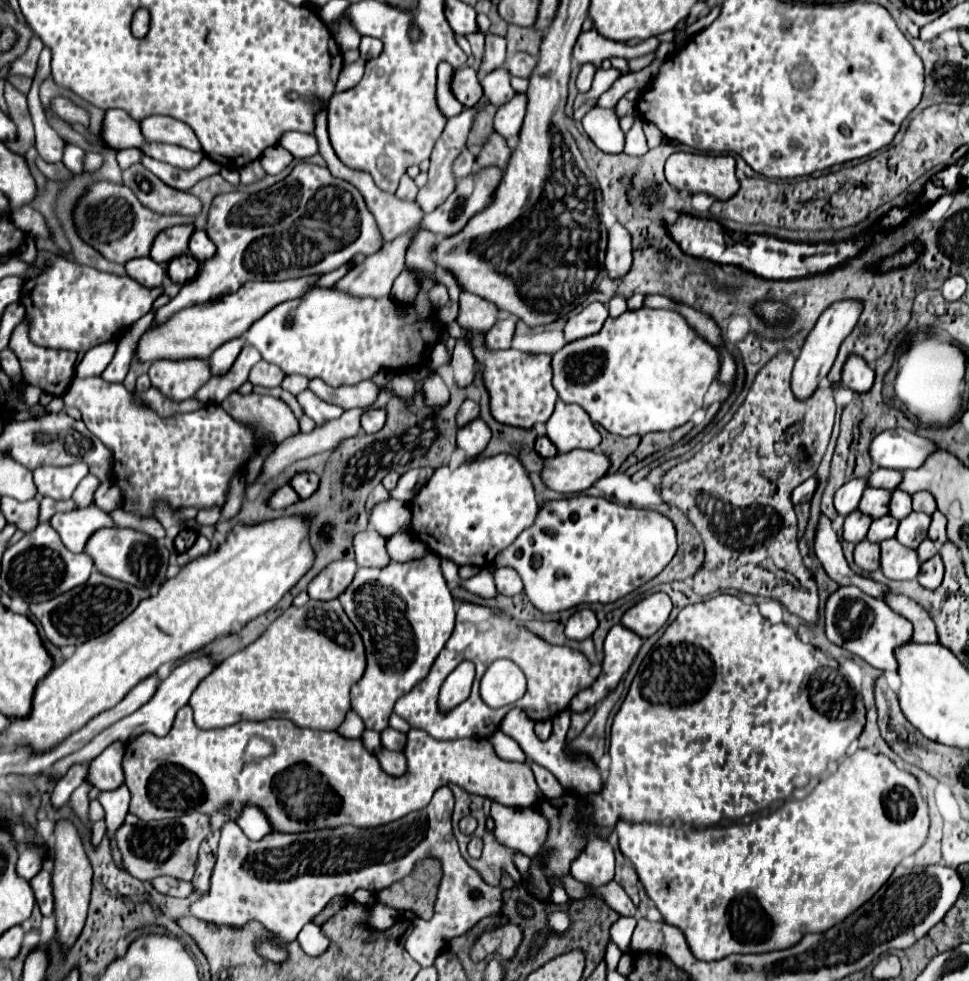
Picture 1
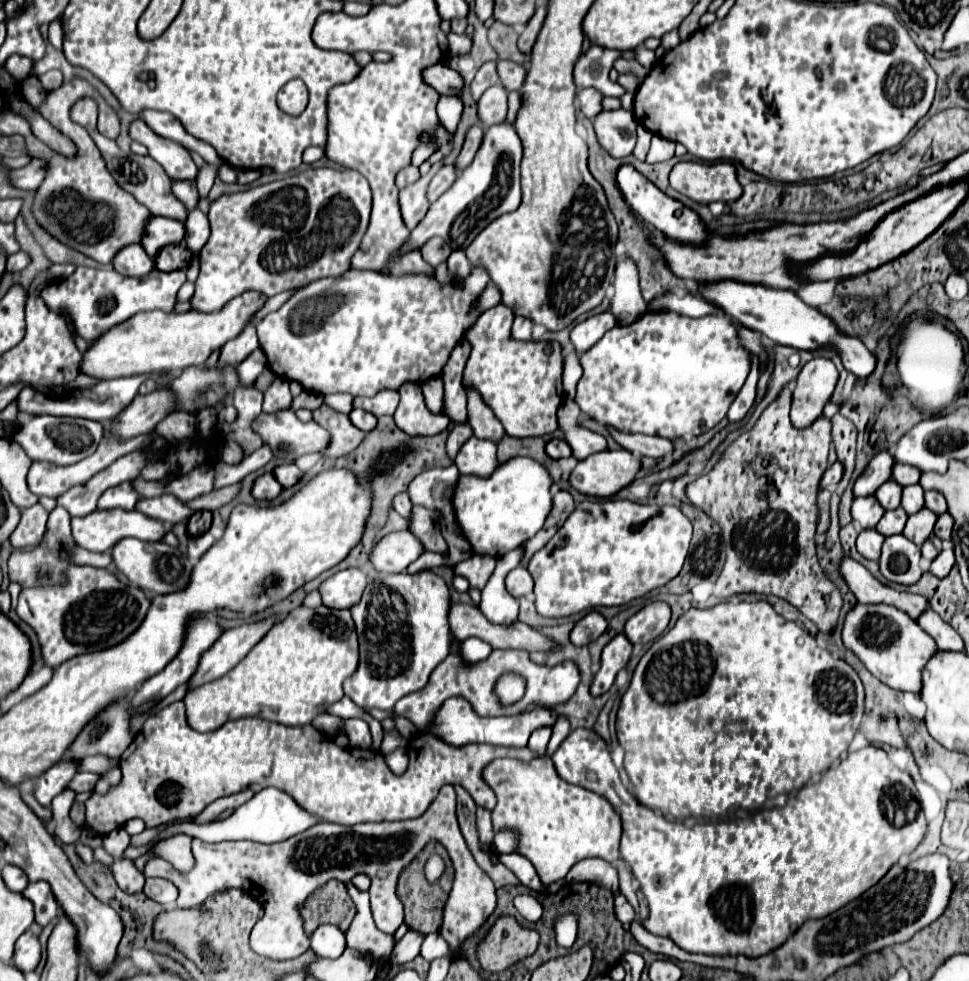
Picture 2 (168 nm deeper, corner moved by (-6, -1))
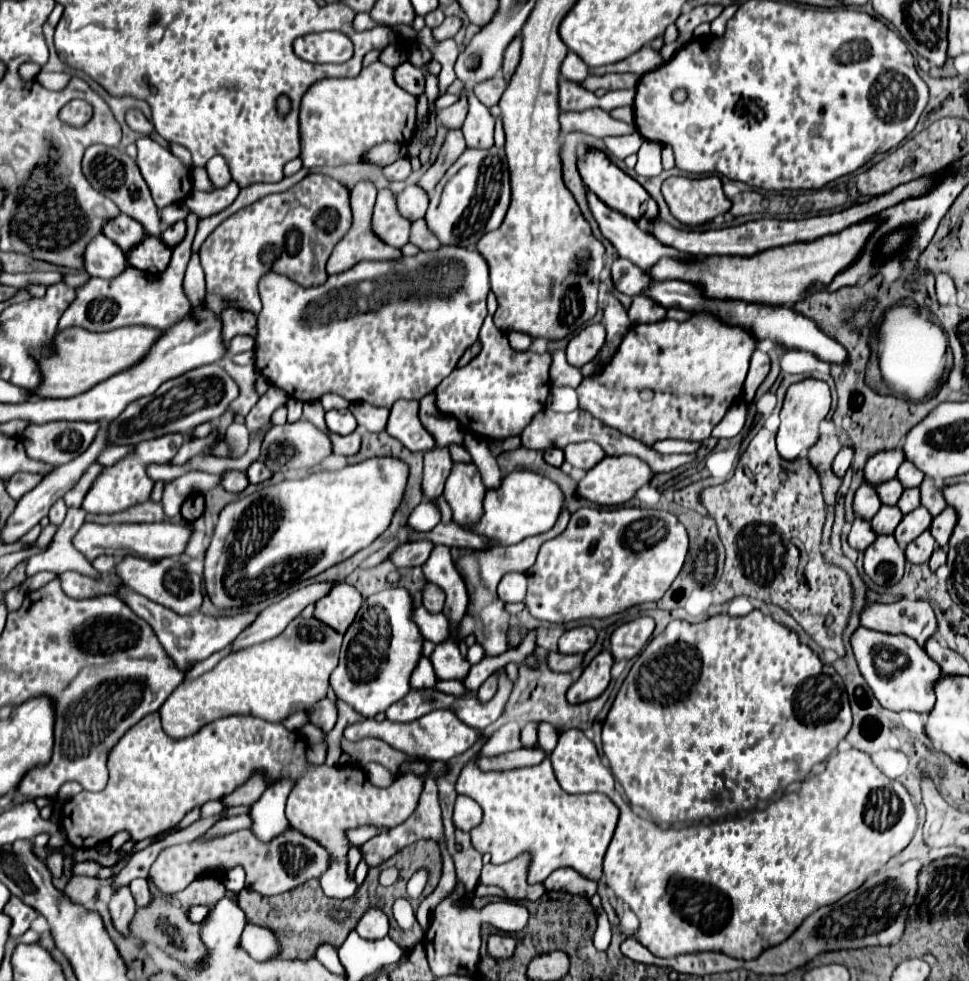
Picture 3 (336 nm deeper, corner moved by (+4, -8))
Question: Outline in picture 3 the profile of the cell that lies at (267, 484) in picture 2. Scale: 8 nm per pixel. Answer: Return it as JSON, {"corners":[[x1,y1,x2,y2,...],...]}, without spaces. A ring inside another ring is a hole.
{"corners":[[224,471,224,473,222,473,220,487,224,487,226,491,230,491,230,493,240,493,240,491,246,489,246,485,248,485,246,473,242,473,242,471]]}

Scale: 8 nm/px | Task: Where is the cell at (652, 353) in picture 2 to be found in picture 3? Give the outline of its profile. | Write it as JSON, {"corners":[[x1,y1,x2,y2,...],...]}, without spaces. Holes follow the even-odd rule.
{"corners":[[704,311,704,315,692,315,682,323,664,319,650,325,634,325,608,367,600,375,586,377,576,389,580,409,646,445,670,437,704,441,726,411,740,399,756,345,758,339,750,331,744,331,744,327,732,327,730,323,720,323,720,319,716,319,716,315,708,315,708,311]]}

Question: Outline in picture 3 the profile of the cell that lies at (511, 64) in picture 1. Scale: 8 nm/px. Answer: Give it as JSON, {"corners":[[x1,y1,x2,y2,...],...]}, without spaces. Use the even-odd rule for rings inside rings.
{"corners":[[496,75,496,77,492,77,492,79,484,81,484,83,478,83,474,87,474,93,486,107,492,107,492,105,496,105,500,101,500,95,504,93,504,89,506,89,504,77]]}

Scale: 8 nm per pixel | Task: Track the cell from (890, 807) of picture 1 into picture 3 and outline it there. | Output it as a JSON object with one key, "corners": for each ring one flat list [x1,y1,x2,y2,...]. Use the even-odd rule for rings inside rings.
{"corners":[[576,729,564,731,558,737,558,745,552,751,550,759,552,759,552,767,554,767,554,773,556,773,556,779,558,779,560,787,566,793,592,793,592,791,598,791,598,793,608,795,618,805,620,823,618,823,618,827,614,831,614,837,612,837,612,843,608,845,606,855,604,855,606,885,616,893,618,899,622,899,636,913,636,917,640,921,638,941,644,947,648,947,656,957,676,957,676,955,682,955,682,953,698,953,698,951,720,951,720,953,732,955,736,959,756,959,766,947,774,947,774,945,782,943,784,939,788,939,796,931,796,927,800,927,800,923,808,915,812,915,816,909,820,909,824,905,832,905,840,897,844,897,850,891,858,889,866,881,866,877,874,875,890,857,900,853,912,841,912,835,914,835,916,825,918,825,918,813,916,813,916,807,914,807,908,791,898,781,892,781,886,775,882,775,874,767,872,759,866,753,858,751,858,749,848,749,848,751,842,751,842,753,834,753,828,759,826,769,822,773,804,779,804,783,800,783,798,791,786,793,782,799,768,803,766,809,750,811,746,817,726,819,726,821,718,821,718,823,712,823,712,825,694,825,694,827,686,827,686,829,662,829,656,823,638,817,630,809,630,805,622,799,622,795,616,791,616,781,614,781,610,769,606,769,600,763,600,757,598,757,598,751,596,751,594,743,582,731,576,731]]}

